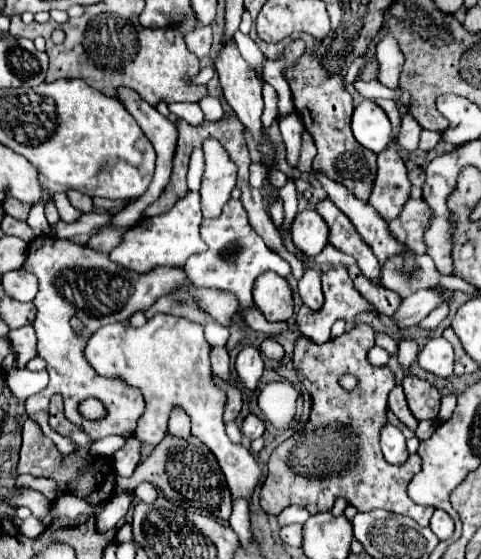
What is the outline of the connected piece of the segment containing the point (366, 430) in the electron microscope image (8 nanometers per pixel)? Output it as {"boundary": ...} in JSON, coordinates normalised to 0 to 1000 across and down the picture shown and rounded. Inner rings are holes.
{"boundary":[[[738,580],[730,594],[717,594],[705,605],[688,605],[676,615],[655,615],[638,605],[622,605],[613,619],[609,651],[617,662],[617,673],[626,687],[638,694],[638,701],[651,712],[647,726],[647,748],[630,773],[609,780],[593,801],[580,801],[559,819],[559,848],[555,859],[543,869],[543,909],[555,919],[580,923],[588,909],[617,902],[638,909],[647,919],[659,916],[684,916],[696,902],[696,891],[717,891],[726,902],[734,902],[746,916],[796,909],[821,919],[842,919],[859,927],[875,941],[892,941],[892,927],[900,919],[900,905],[875,905],[863,902],[846,887],[846,866],[854,855],[875,841],[875,821],[867,810],[852,812],[840,830],[809,830],[796,819],[796,809],[788,801],[788,769],[805,755],[805,708],[813,694],[821,691],[821,673],[805,655],[771,655],[763,644],[767,623],[780,619],[780,590],[763,580]],[[734,669],[746,676],[746,691],[734,701],[717,701],[705,691],[705,673]]]}

